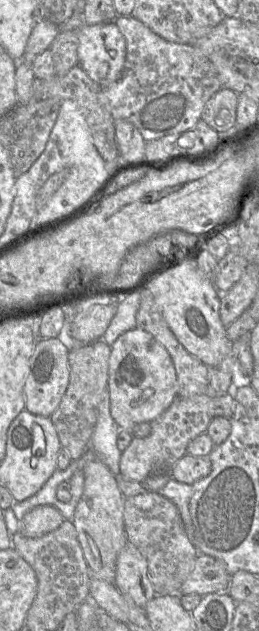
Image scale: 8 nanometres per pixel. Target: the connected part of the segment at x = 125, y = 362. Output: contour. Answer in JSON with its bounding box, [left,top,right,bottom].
[108,328,178,433]

